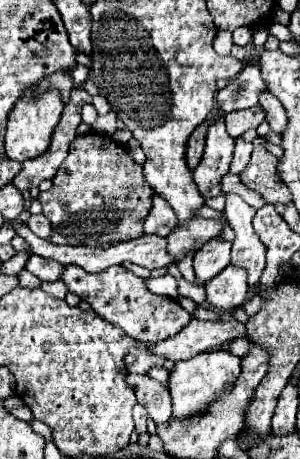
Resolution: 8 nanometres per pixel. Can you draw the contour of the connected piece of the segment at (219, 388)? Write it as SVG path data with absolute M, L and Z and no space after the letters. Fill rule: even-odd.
M212 350L212 352L198 354L190 360L176 362L174 370L170 372L170 382L168 382L168 390L172 396L172 416L176 416L178 420L188 420L200 412L206 412L212 406L214 398L232 390L242 370L240 362L242 360L230 354L228 350Z

